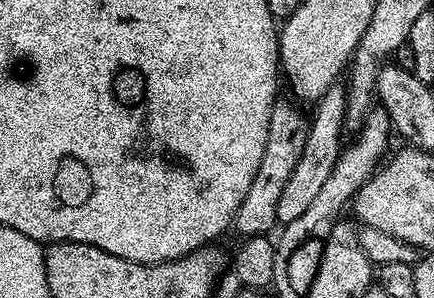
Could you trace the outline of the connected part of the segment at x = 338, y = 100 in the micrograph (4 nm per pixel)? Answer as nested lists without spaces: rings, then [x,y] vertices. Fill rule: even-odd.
[[[335,84],[322,95],[320,101],[316,102],[314,109],[317,110],[311,113],[307,143],[303,143],[303,155],[299,155],[299,163],[295,163],[295,171],[291,171],[291,179],[287,179],[279,198],[277,219],[281,225],[291,223],[291,219],[299,219],[299,215],[303,215],[303,211],[307,211],[308,205],[319,195],[323,182],[331,176],[331,171],[335,171],[335,163],[343,152],[341,136],[344,135],[345,129],[347,130],[345,91],[344,84]]]

